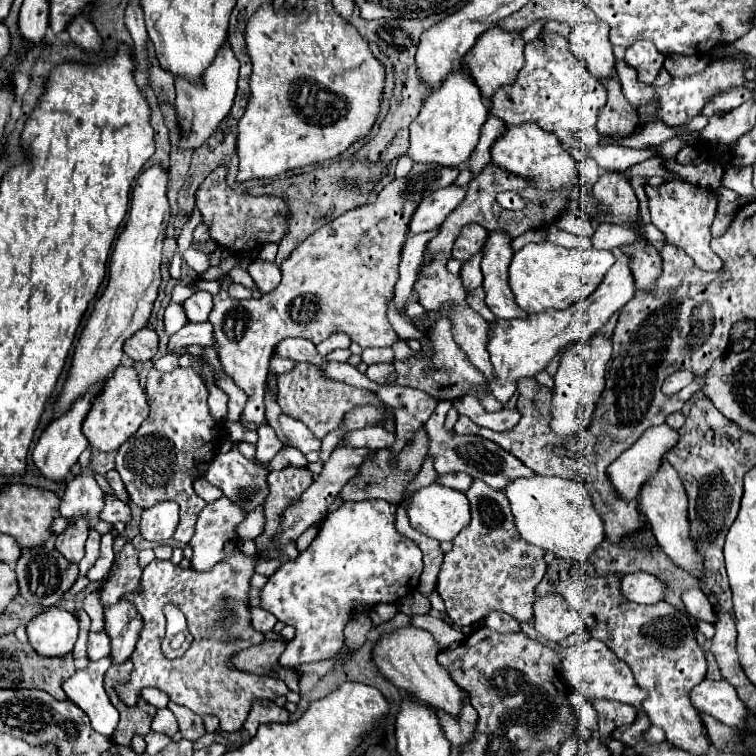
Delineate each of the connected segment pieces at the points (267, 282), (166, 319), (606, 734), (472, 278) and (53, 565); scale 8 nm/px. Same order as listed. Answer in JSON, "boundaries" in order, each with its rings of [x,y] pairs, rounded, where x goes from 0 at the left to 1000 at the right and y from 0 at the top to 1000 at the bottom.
{"boundaries":[[[[337,343],[329,348],[329,364],[335,366],[335,372],[345,388],[361,385],[361,380],[366,380],[366,372],[372,372],[366,348],[356,348],[348,343]]],[[[224,401],[221,409],[218,409],[218,417],[216,417],[216,435],[218,435],[218,443],[221,443],[221,446],[231,443],[245,427],[247,427],[247,419],[245,419],[242,406],[234,403],[234,401]]],[[[792,925],[792,927],[779,927],[790,943],[790,964],[792,972],[798,978],[808,978],[808,970],[813,962],[837,956],[837,951],[843,948],[840,938],[819,930],[819,927],[803,927],[803,925]]],[[[636,335],[626,337],[626,340],[623,340],[620,345],[615,345],[612,353],[610,353],[610,372],[612,372],[612,377],[615,377],[618,385],[631,382],[631,380],[636,377],[636,372],[639,372],[634,348],[636,348]]],[[[52,721],[52,724],[33,724],[28,729],[28,737],[22,739],[20,758],[25,763],[25,784],[54,803],[75,800],[75,795],[94,779],[94,774],[102,769],[104,753],[102,745],[89,742],[73,724],[67,721]]]]}

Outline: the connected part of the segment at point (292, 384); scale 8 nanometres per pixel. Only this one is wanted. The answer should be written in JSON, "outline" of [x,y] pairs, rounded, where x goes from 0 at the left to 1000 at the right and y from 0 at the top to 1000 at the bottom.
{"outline":[[[393,480],[390,488],[385,493],[369,496],[369,522],[366,522],[366,533],[372,538],[372,544],[393,557],[402,560],[411,570],[419,571],[418,578],[427,581],[435,571],[447,566],[456,549],[462,544],[467,544],[475,536],[496,536],[496,538],[507,538],[509,533],[488,515],[480,512],[464,512],[456,507],[440,507],[435,501],[430,501],[419,485],[414,485],[411,480]]]}

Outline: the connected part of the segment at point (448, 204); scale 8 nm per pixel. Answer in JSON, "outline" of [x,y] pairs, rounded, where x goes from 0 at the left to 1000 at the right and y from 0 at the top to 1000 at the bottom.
{"outline":[[[599,245],[573,253],[552,271],[541,292],[541,306],[560,308],[560,306],[573,306],[583,300],[589,287],[612,266],[612,261],[615,261],[615,250],[599,247]]]}

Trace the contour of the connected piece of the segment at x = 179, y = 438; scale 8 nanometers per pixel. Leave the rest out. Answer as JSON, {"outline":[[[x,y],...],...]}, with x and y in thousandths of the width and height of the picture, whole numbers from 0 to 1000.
{"outline":[[[234,485],[226,493],[200,488],[192,509],[197,530],[197,552],[155,597],[152,620],[157,623],[165,644],[171,644],[171,660],[189,673],[208,668],[210,663],[237,665],[237,694],[231,700],[231,716],[247,721],[255,710],[255,692],[271,663],[255,649],[255,636],[276,620],[287,602],[290,560],[276,549],[274,512],[266,499],[253,488]]]}

